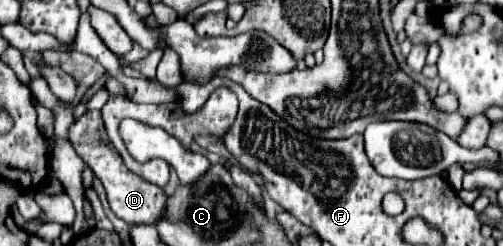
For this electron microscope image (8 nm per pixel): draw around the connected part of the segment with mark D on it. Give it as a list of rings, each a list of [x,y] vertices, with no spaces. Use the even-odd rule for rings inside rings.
[[[87,111],[83,117],[79,117],[69,127],[69,143],[73,145],[75,153],[93,169],[97,179],[103,183],[109,207],[119,219],[127,221],[129,225],[157,225],[159,217],[165,211],[165,191],[161,187],[137,177],[135,173],[131,173],[125,167],[121,155],[111,145],[109,137],[105,133],[99,111]]]

